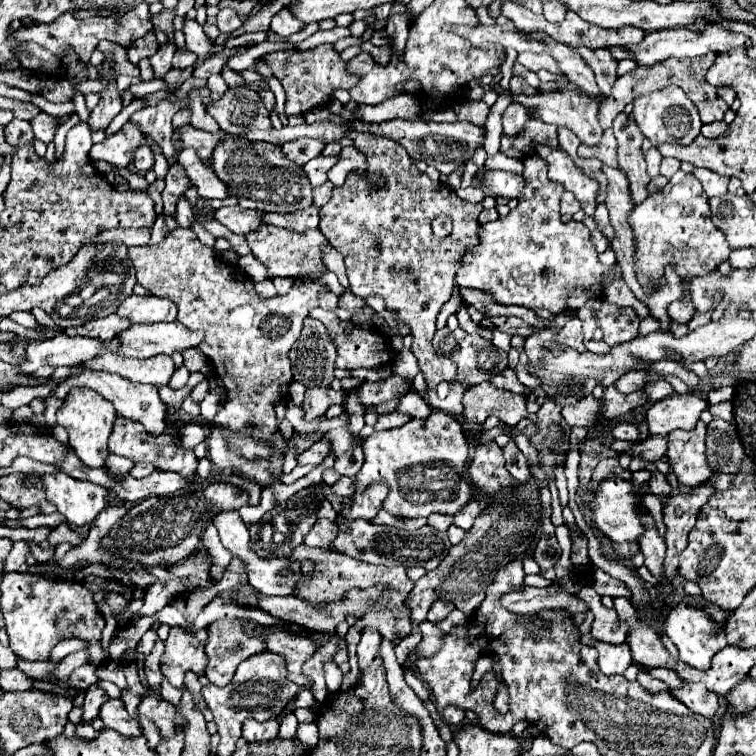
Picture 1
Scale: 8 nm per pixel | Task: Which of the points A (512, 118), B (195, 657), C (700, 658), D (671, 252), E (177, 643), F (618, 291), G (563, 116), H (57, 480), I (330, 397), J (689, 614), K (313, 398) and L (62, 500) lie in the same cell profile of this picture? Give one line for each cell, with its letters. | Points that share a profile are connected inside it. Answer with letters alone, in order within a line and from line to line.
A
B E
C J
D
F
G
H L
I K

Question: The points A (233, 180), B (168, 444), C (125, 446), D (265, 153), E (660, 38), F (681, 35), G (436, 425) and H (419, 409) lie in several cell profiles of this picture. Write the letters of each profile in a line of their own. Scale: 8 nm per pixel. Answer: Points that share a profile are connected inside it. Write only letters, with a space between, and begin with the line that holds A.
A D
B C
E F
G
H

